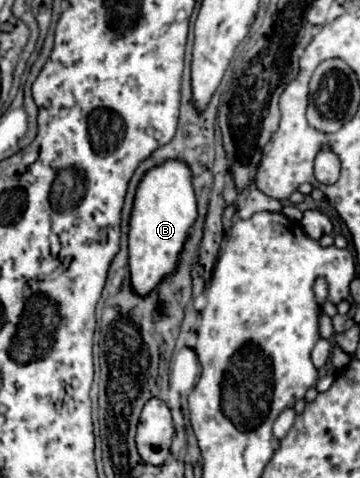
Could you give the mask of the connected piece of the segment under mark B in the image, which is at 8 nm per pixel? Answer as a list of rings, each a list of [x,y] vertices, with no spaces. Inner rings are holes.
[[[167,160],[149,170],[141,180],[129,226],[129,268],[131,286],[137,296],[147,296],[159,280],[167,280],[179,264],[179,252],[197,220],[197,204],[191,184],[191,172],[181,160]]]

